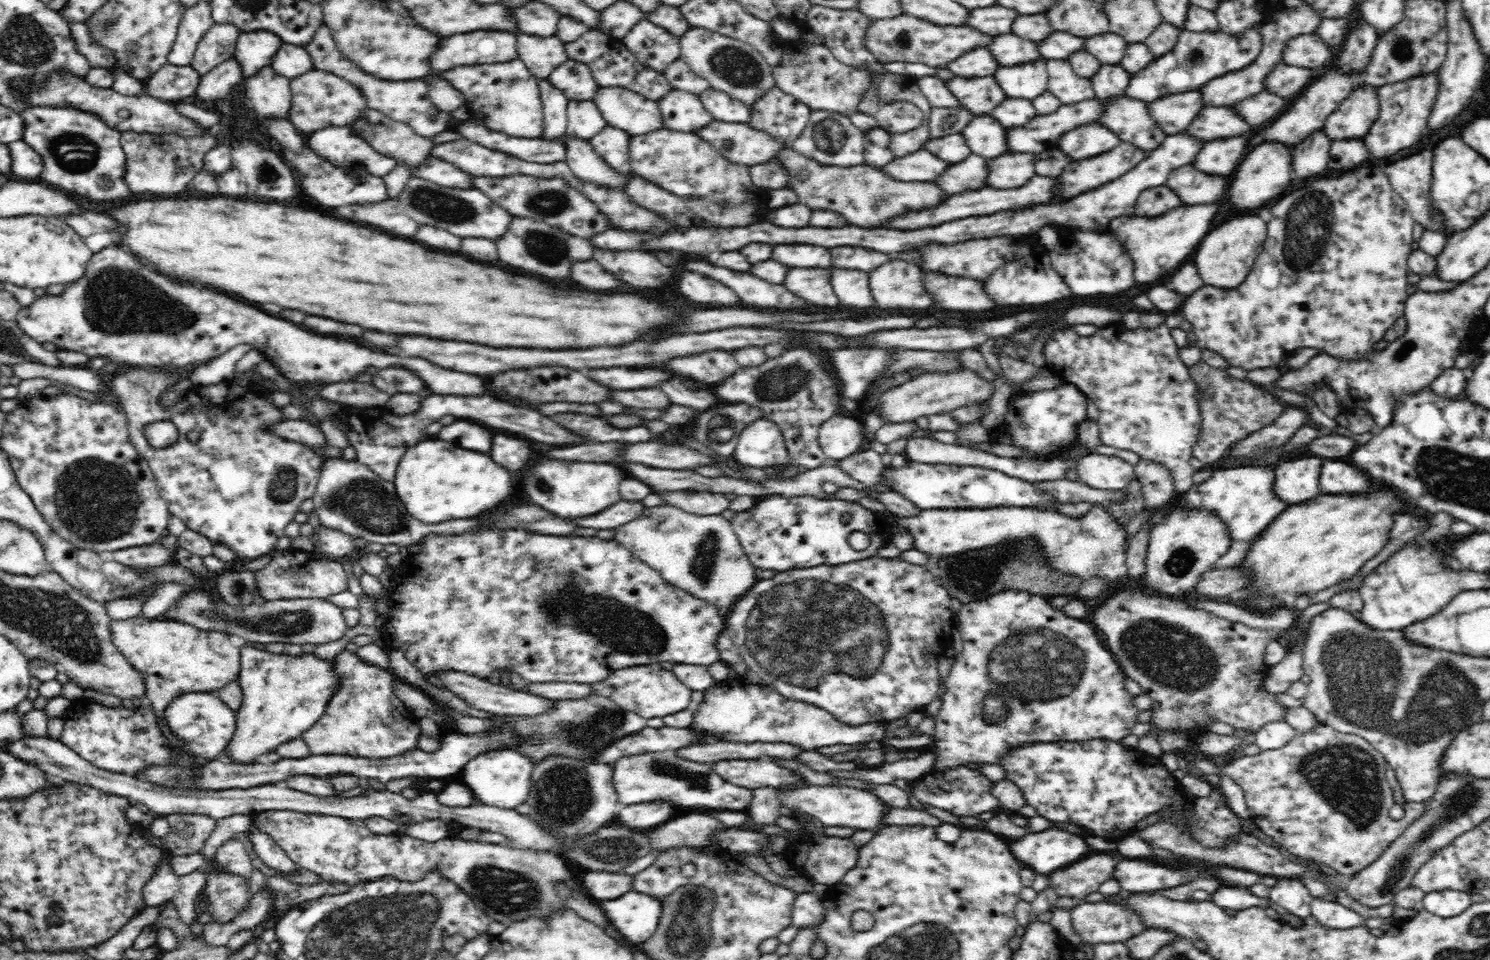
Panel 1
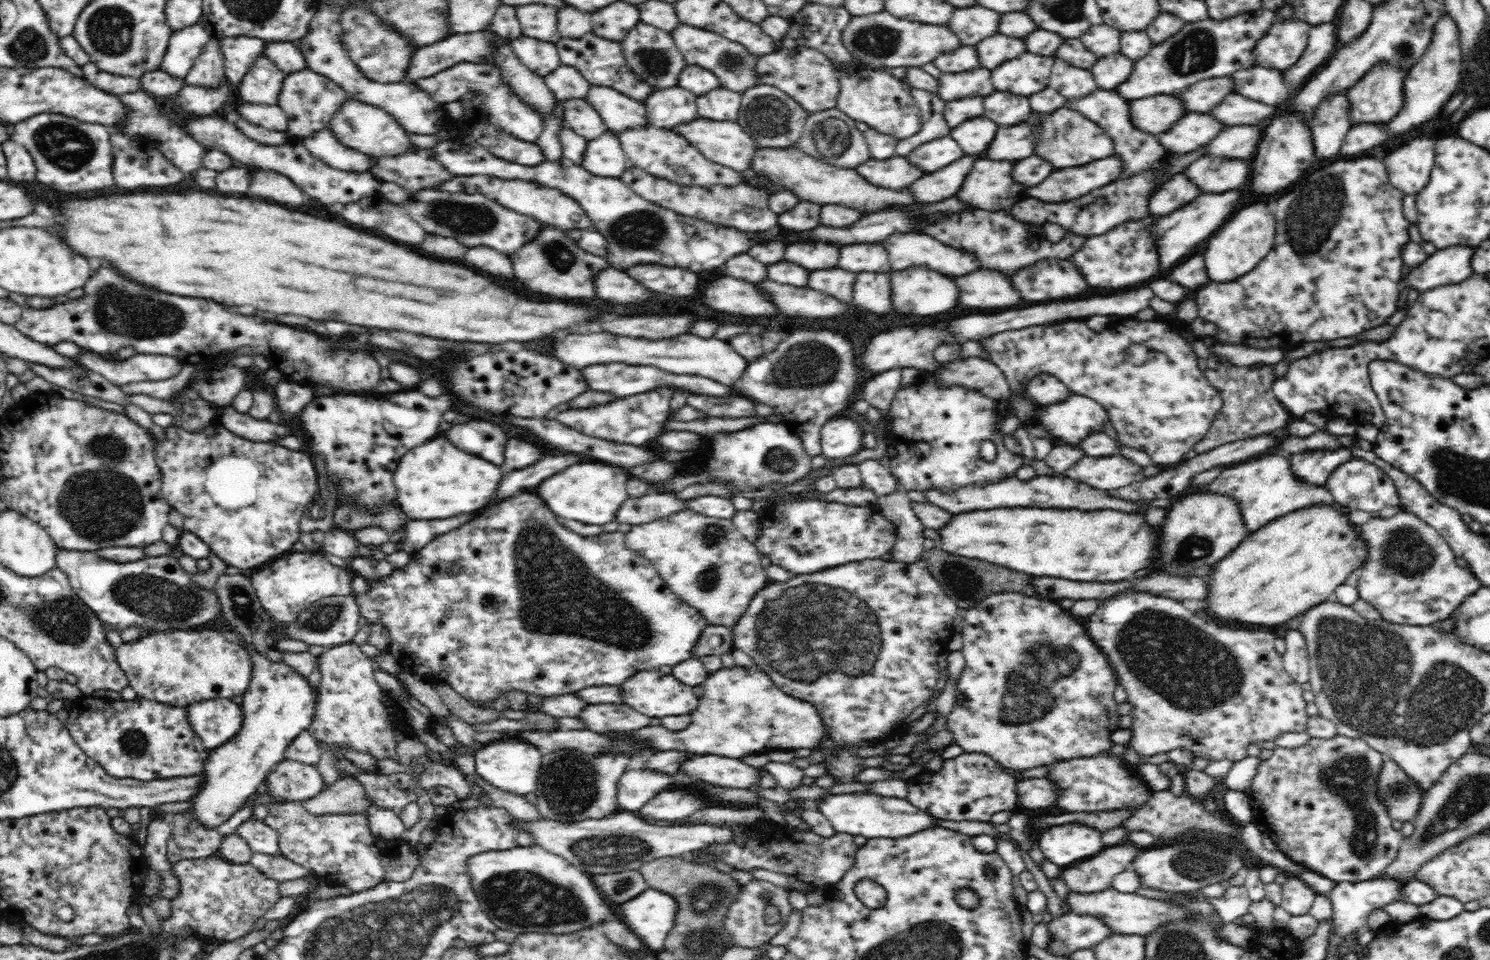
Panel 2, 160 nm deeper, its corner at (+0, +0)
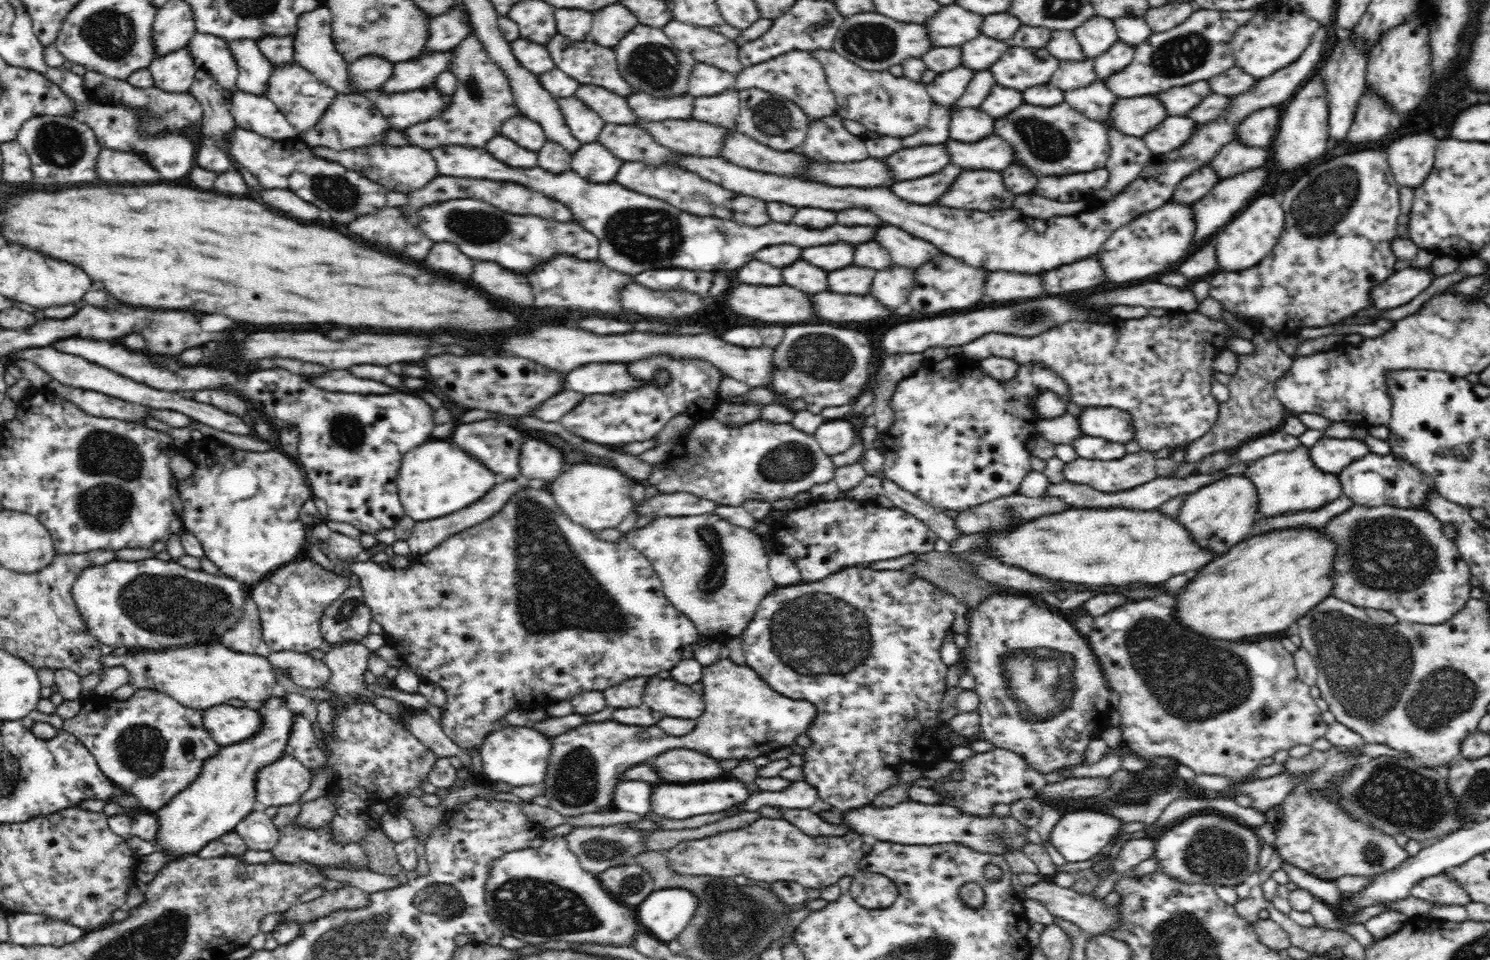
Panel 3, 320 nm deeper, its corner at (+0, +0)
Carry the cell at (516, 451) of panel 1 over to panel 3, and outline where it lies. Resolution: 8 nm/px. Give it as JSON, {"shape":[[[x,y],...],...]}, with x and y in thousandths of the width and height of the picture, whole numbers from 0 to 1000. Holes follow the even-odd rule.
{"shape":[[[354,458],[350,465],[349,473],[349,490],[358,504],[360,500],[365,500],[365,504],[372,504],[374,494],[377,494],[383,483],[379,481],[379,475],[374,467],[369,465],[365,458]]]}

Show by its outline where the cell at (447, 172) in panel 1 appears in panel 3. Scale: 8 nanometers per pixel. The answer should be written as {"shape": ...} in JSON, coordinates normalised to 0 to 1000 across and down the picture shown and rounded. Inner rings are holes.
{"shape":[[[255,150],[246,154],[235,154],[234,156],[224,156],[219,152],[211,153],[209,155],[213,165],[226,169],[230,173],[243,180],[246,185],[270,202],[282,197],[287,192],[290,185],[293,185],[293,169],[287,156],[278,154],[278,152],[268,152],[268,154]]]}

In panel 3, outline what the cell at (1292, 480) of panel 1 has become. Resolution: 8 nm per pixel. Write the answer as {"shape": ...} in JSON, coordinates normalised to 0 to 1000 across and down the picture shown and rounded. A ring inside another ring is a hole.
{"shape":[[[887,456],[879,467],[879,476],[889,492],[899,492],[906,481],[913,480],[920,473],[916,458],[910,456]]]}

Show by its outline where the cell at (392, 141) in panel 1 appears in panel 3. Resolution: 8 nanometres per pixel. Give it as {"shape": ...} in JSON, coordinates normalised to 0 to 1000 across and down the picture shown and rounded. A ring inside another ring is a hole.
{"shape":[[[227,97],[224,101],[224,106],[220,110],[217,121],[209,131],[209,134],[201,139],[204,149],[209,155],[211,153],[219,152],[224,156],[234,156],[235,154],[243,154],[243,152],[250,152],[250,150],[256,150],[259,135],[262,135],[260,126],[258,124],[256,115],[252,113],[244,98]]]}

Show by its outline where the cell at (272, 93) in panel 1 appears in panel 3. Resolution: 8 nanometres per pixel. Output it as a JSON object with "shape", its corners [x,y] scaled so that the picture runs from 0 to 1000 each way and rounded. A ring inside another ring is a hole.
{"shape":[[[158,40],[158,42],[150,41],[150,43],[160,68],[160,82],[158,92],[177,99],[177,92],[181,82],[184,67],[176,56],[171,42]]]}

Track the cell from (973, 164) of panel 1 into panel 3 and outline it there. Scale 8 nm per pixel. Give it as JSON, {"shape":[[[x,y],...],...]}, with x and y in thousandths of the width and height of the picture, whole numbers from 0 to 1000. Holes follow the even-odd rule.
{"shape":[[[636,171],[634,177],[631,177],[626,183],[609,188],[609,190],[603,190],[597,198],[603,206],[612,210],[612,213],[627,213],[636,198],[636,194],[644,183],[644,179],[646,177],[643,177],[643,173]]]}

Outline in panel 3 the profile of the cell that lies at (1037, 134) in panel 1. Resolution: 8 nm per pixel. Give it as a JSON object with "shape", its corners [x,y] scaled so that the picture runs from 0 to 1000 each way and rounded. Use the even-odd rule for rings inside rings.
{"shape":[[[663,140],[656,148],[642,148],[638,144],[633,148],[638,160],[638,171],[647,177],[665,177],[672,179],[679,170],[679,153],[670,141]]]}

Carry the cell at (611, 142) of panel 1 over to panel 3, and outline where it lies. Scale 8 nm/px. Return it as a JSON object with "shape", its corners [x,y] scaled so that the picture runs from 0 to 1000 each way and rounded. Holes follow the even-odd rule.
{"shape":[[[401,147],[389,151],[383,160],[383,177],[399,192],[412,190],[418,168],[411,161]]]}

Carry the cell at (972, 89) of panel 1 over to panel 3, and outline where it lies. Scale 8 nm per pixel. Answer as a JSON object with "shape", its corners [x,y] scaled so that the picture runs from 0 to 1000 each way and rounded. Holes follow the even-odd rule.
{"shape":[[[646,68],[640,73],[630,77],[629,81],[621,88],[621,96],[624,99],[626,108],[640,111],[642,105],[646,100],[647,94],[652,84],[654,74]]]}

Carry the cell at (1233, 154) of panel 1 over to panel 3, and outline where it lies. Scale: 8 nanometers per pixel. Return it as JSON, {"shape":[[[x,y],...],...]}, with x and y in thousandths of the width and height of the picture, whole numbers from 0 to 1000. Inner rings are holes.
{"shape":[[[858,109],[842,116],[834,126],[829,142],[838,152],[851,152],[856,145],[860,119]]]}

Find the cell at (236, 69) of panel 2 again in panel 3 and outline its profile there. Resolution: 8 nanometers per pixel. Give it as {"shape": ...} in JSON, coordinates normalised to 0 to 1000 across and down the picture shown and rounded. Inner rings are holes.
{"shape":[[[132,33],[128,40],[125,51],[128,53],[128,59],[130,61],[132,72],[138,74],[150,93],[158,92],[160,68],[150,40]]]}

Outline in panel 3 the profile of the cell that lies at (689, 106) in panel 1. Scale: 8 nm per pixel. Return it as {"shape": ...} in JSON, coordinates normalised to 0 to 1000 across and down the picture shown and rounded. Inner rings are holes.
{"shape":[[[426,95],[421,98],[421,109],[426,121],[431,125],[462,125],[464,124],[466,101],[461,99],[449,103],[438,101],[436,98]]]}

